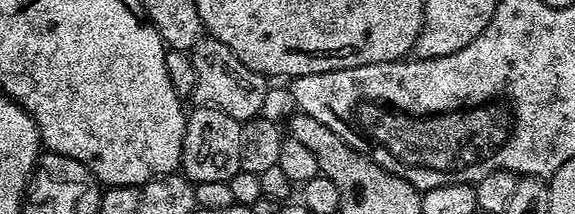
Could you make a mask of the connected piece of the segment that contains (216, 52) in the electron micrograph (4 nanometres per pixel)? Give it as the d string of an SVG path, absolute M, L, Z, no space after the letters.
M205 36L190 53L196 73L191 101L196 102L197 107L205 106L218 112L226 112L226 116L234 116L234 120L242 124L263 111L260 109L268 98L269 79L242 64L242 60L238 60L238 56L234 56L234 52L226 48L226 44L222 44L217 38Z

